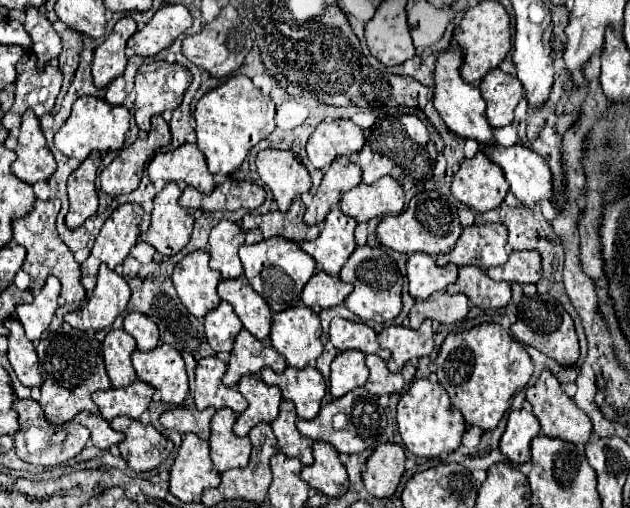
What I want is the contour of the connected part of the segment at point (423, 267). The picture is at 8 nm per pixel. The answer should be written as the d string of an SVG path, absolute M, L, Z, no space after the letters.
M411 254L407 260L409 294L415 300L425 300L429 294L445 290L457 280L457 266L437 266L427 254Z

